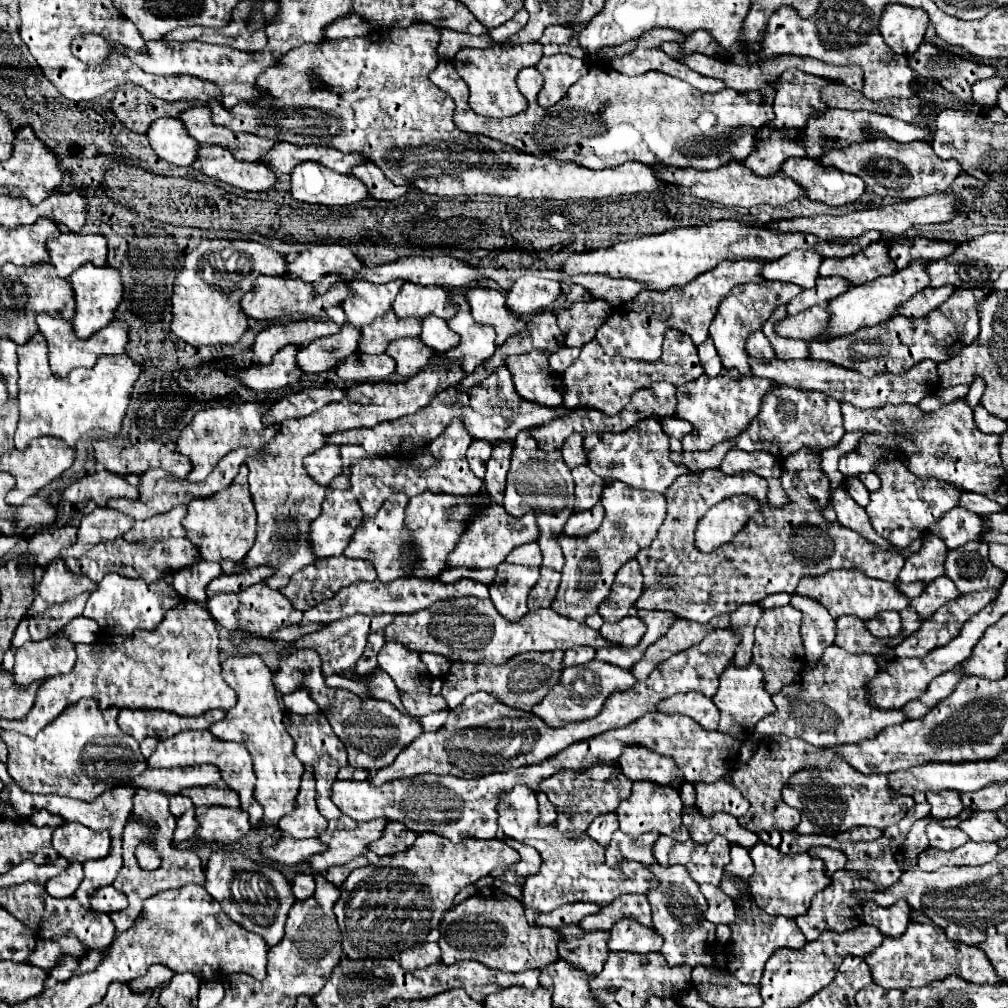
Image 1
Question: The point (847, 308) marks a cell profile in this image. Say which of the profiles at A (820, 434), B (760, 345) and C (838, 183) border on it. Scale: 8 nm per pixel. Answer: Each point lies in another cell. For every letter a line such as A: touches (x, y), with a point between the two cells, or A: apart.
A: apart
B: apart
C: apart

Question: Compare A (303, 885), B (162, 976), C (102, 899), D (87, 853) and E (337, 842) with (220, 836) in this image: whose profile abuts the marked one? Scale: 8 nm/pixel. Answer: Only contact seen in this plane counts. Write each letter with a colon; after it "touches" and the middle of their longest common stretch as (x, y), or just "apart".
A: apart
B: apart
C: apart
D: apart
E: apart

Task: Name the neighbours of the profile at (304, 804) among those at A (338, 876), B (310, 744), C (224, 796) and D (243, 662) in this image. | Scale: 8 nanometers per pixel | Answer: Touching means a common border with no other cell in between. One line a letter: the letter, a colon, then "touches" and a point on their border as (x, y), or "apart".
A: apart
B: touches (315, 793)
C: apart
D: touches (294, 799)

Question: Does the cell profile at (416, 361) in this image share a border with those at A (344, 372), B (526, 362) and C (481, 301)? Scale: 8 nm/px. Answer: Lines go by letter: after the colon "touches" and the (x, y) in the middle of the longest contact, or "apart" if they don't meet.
A: touches (393, 359)
B: apart
C: apart

